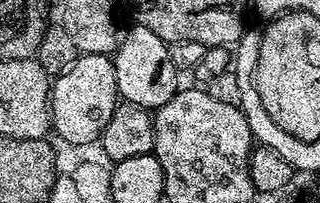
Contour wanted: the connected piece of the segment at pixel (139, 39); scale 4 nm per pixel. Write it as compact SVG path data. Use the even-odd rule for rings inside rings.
M135 23L133 27L127 32L125 29L112 53L118 95L125 103L156 110L179 91L180 72L174 67L170 57L170 45L166 41L156 38L156 34L152 34L152 30L148 30L143 24Z

